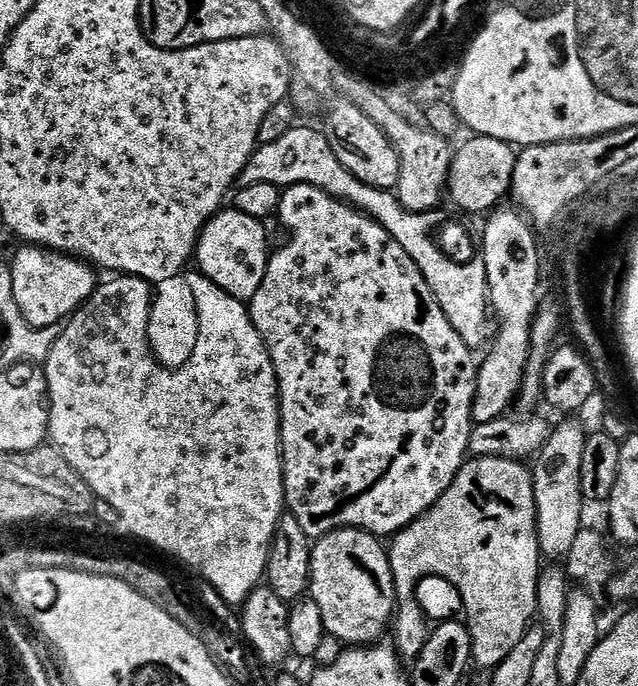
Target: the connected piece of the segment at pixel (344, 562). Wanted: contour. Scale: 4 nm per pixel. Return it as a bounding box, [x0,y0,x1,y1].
[310,528,396,646]

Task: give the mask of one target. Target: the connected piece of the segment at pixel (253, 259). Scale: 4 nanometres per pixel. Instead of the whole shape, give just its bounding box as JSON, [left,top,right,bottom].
[194,210,270,302]

